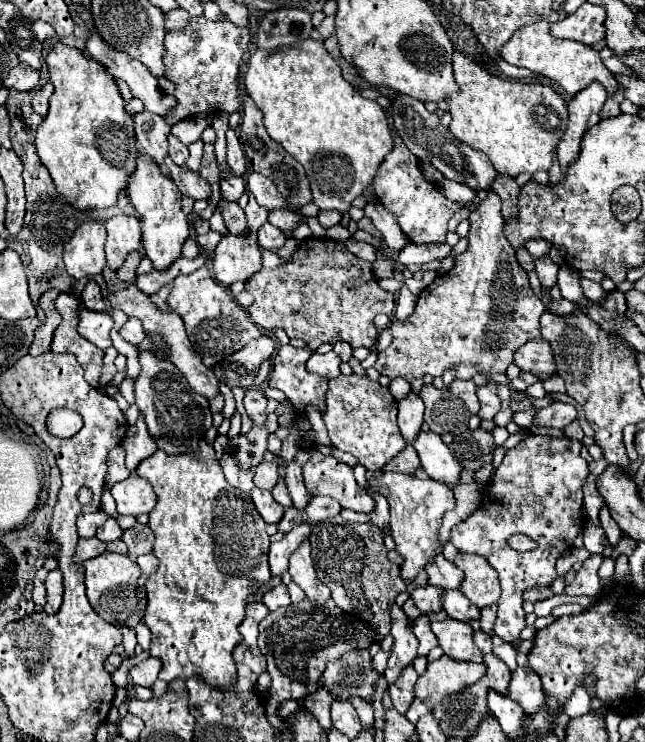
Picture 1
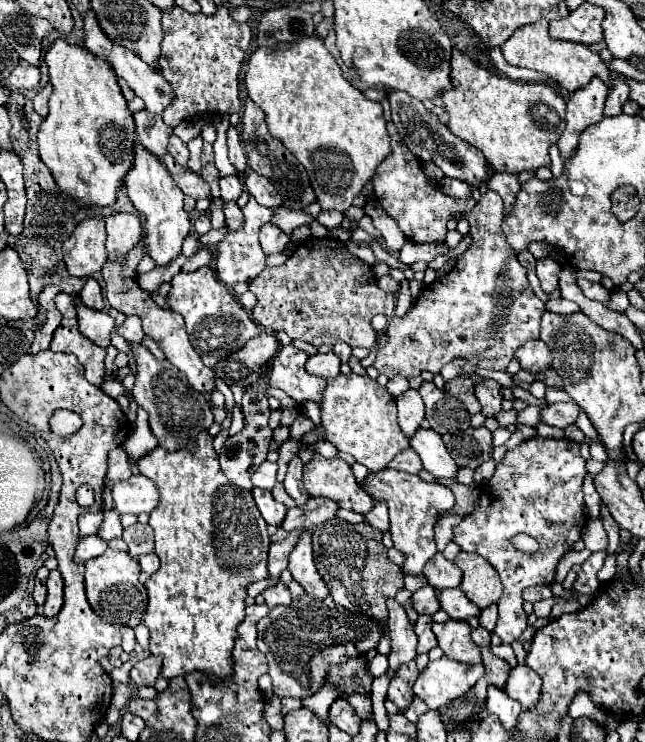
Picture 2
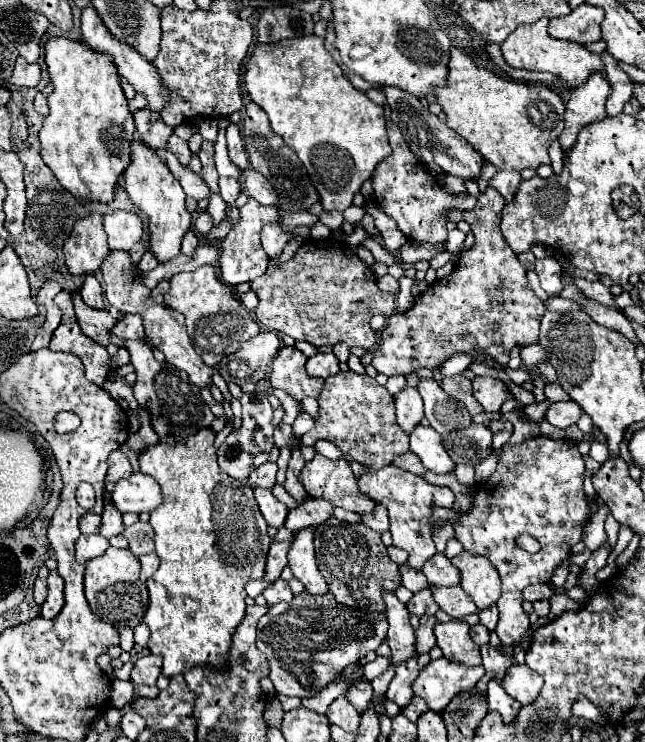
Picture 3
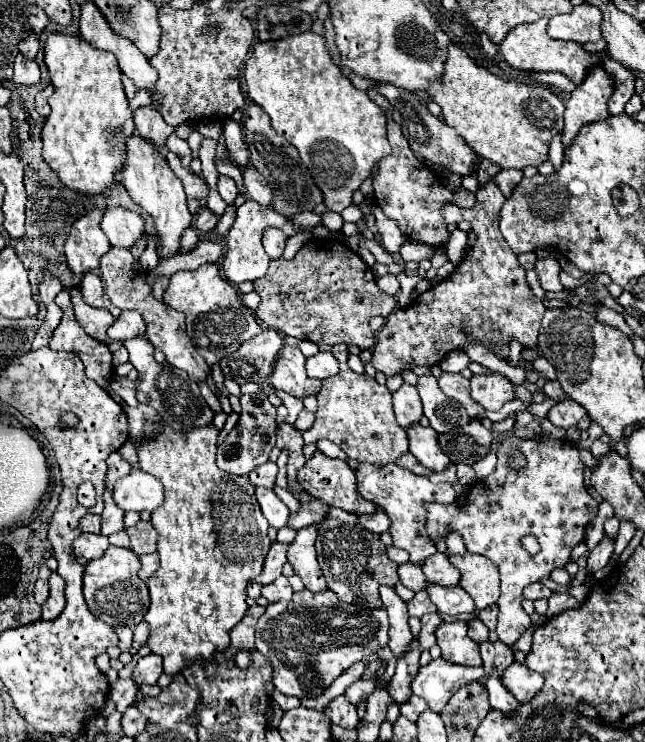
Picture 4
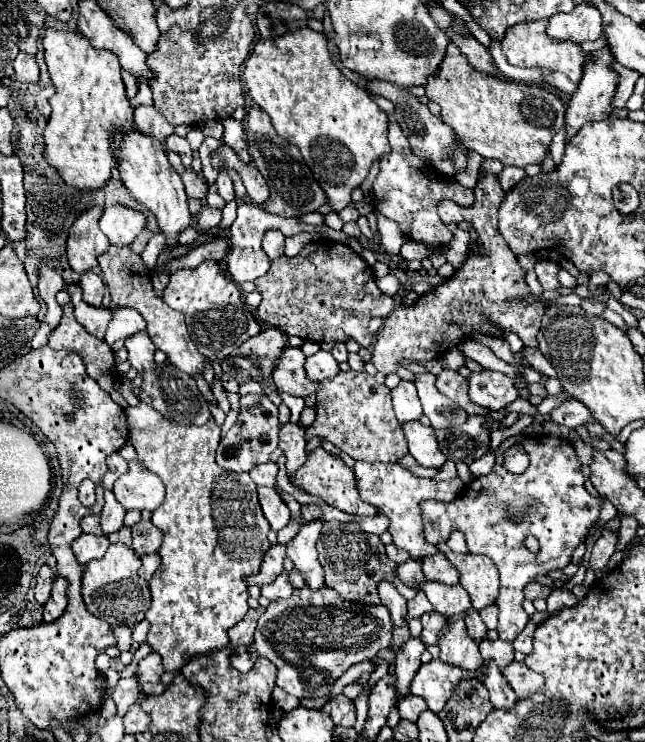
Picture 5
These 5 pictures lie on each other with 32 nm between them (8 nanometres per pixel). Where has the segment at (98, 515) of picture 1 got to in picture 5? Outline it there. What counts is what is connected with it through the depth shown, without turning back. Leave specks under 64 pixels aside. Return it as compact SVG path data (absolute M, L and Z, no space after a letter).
M88 514L88 516L84 516L84 520L82 520L82 530L84 530L84 532L90 532L90 534L100 534L100 536L104 536L104 530L100 528L100 516L98 516L98 514Z

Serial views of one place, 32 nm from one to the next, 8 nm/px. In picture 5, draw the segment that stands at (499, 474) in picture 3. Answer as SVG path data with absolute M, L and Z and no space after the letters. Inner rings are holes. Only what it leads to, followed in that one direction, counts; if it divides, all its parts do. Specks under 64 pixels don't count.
M510 436L496 450L496 464L490 474L474 478L464 492L452 502L440 500L422 500L422 520L424 536L428 544L440 544L450 538L454 530L460 530L466 536L468 550L472 554L484 554L494 560L500 572L500 594L496 606L500 608L498 616L498 636L502 640L514 640L530 620L524 612L524 586L536 576L546 574L548 570L564 568L572 562L572 552L586 540L590 528L600 518L600 508L604 498L594 498L584 488L584 476L581 463L568 440L562 438L526 438ZM520 442L528 456L530 466L522 474L510 474L500 466L500 456L506 448ZM526 536L536 536L540 550L536 554L528 552L524 546Z

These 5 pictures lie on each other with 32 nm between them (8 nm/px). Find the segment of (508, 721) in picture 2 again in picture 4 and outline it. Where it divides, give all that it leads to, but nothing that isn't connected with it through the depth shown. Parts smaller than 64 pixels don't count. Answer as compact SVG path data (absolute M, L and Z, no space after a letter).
M496 668L490 672L490 676L486 680L486 690L490 694L490 706L494 710L502 710L504 714L508 714L518 708L518 700L508 692L508 688L504 688L502 678L496 672Z

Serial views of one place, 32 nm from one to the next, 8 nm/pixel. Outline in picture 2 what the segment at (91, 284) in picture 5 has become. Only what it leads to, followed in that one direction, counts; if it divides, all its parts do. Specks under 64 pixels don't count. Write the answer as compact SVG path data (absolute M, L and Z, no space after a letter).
M86 278L86 284L84 284L82 292L80 292L80 298L88 308L104 310L104 298L102 298L102 288L100 288L98 280Z

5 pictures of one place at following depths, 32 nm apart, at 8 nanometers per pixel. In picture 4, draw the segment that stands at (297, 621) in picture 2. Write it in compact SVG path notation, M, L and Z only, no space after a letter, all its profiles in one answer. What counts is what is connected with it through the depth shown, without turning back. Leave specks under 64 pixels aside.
M332 590L294 592L290 602L268 604L256 626L256 650L274 666L274 686L296 698L322 696L326 688L354 662L366 660L388 646L388 612L344 604Z

